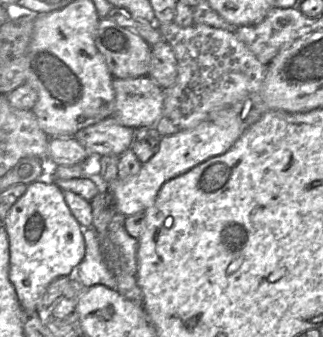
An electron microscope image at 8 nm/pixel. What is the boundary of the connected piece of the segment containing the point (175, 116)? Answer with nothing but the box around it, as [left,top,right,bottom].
[155,21,267,136]

